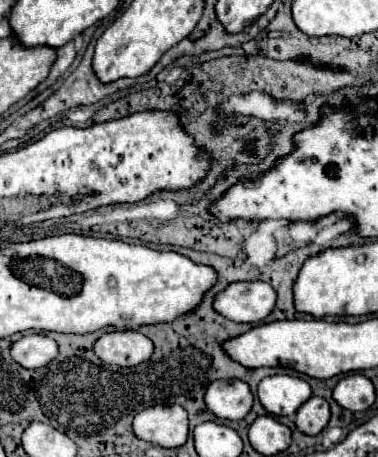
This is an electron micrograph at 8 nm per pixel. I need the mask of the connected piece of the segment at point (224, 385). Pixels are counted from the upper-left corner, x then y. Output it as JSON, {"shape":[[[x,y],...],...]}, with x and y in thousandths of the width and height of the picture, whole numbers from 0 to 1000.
{"shape":[[[569,832],[542,858],[542,888],[601,919],[638,919],[669,888],[669,862],[638,832]]]}

